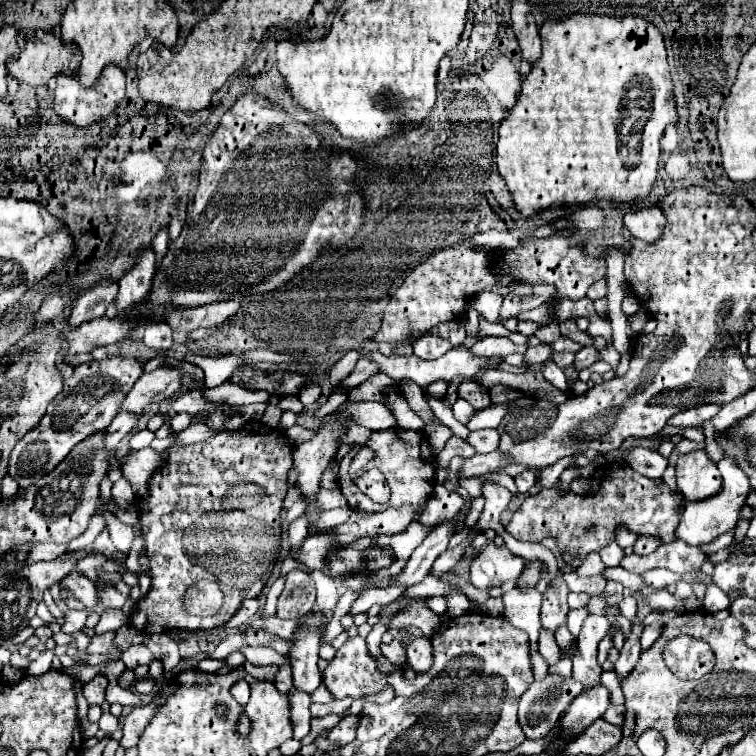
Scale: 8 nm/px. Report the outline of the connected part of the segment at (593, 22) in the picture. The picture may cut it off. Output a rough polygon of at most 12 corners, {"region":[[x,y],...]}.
{"region":[[570,14],[498,128],[516,208],[644,200],[662,32]]}

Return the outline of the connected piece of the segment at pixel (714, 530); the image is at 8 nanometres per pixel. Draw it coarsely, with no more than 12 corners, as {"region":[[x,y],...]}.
{"region":[[734,456],[718,462],[722,490],[686,502],[676,536],[700,546],[732,530],[750,492]]}

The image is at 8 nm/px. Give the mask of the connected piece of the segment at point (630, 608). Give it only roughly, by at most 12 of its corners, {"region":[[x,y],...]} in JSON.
{"region":[[624,596],[618,604],[622,614],[632,622],[636,618],[636,598]]}

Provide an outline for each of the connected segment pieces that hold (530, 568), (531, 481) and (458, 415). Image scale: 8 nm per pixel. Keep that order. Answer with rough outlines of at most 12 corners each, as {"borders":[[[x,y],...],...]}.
{"borders":[[[528,562],[520,576],[522,586],[540,580],[540,562]],[[522,472],[514,480],[518,492],[528,492],[536,484],[532,472]],[[458,398],[452,406],[454,418],[468,424],[474,414],[464,398]]]}

